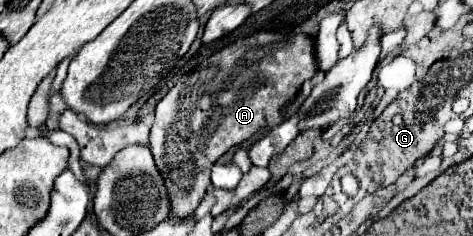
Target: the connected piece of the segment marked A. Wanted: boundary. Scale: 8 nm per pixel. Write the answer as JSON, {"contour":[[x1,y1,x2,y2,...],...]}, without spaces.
{"contour":[[256,32,202,60,190,74,182,76,174,84,174,88,158,102,156,120,150,130,150,150,154,154,156,168,168,186,168,196,172,198,168,214,170,220,184,220,194,214,210,186,212,164,228,152,228,148,250,140,262,128,278,126,284,120,280,112,282,106,296,96,302,82,312,78,314,72,316,56,308,34,282,36,274,32]]}

